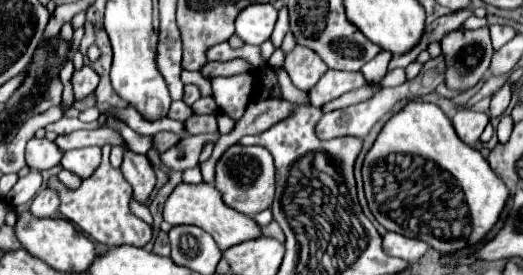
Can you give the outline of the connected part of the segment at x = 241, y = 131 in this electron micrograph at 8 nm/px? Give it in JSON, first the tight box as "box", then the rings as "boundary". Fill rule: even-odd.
{"box":[200,98,294,184],"boundary":[[[274,98],[252,100],[250,106],[246,108],[244,116],[236,122],[236,128],[230,134],[220,136],[220,140],[214,146],[214,152],[212,152],[210,160],[200,164],[202,180],[208,182],[208,184],[214,182],[214,166],[220,160],[220,156],[226,152],[228,146],[236,144],[246,134],[260,134],[260,132],[272,128],[280,120],[288,118],[292,112],[294,112],[294,106],[290,102],[286,102],[286,100],[274,100]]]}

